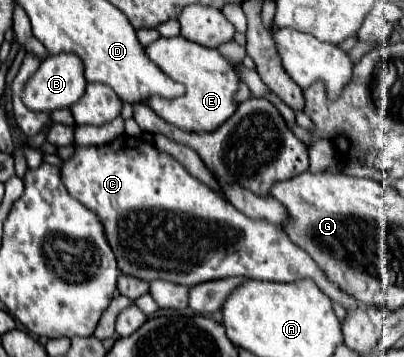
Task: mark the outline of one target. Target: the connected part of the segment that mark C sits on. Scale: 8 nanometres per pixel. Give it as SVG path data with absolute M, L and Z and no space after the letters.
M121 135L111 143L99 147L75 147L71 159L61 165L61 181L73 199L83 201L83 205L97 213L109 247L117 257L117 267L123 275L141 279L151 283L153 279L165 279L177 285L193 287L197 283L221 279L221 277L245 277L245 279L261 279L261 281L277 281L277 283L293 283L299 279L313 279L317 287L329 297L339 301L345 309L363 307L365 311L377 311L381 319L385 313L377 307L367 307L347 293L343 293L337 285L333 285L317 263L297 247L283 229L273 227L269 221L251 219L233 209L223 195L195 179L175 157L159 151L153 143L141 137Z

